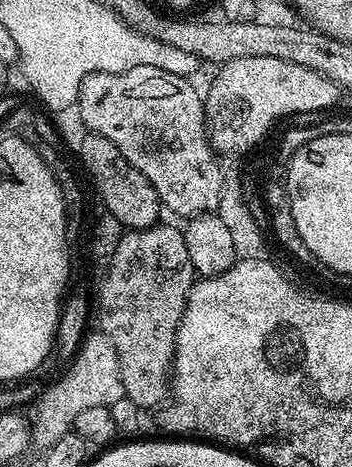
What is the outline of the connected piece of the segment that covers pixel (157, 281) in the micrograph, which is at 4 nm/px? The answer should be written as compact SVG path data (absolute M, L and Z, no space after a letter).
M161 224L156 230L145 231L145 234L131 234L125 238L124 242L121 242L121 249L117 250L116 257L113 259L112 273L109 274L108 281L105 281L104 291L95 297L95 312L97 308L97 318L101 321L101 330L109 337L106 339L111 340L111 344L118 356L118 370L120 372L124 397L133 400L141 409L151 410L154 409L153 406L157 405L157 407L160 407L168 397L171 386L171 371L173 369L173 349L177 343L177 329L181 323L181 316L185 311L189 294L193 291L194 281L195 275L193 273L193 265L191 264L191 255L187 252L184 233L178 227L176 230L173 226Z

